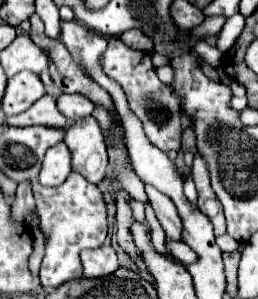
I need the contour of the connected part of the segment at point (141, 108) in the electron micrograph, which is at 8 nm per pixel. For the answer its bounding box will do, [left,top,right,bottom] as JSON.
[101,37,181,151]

